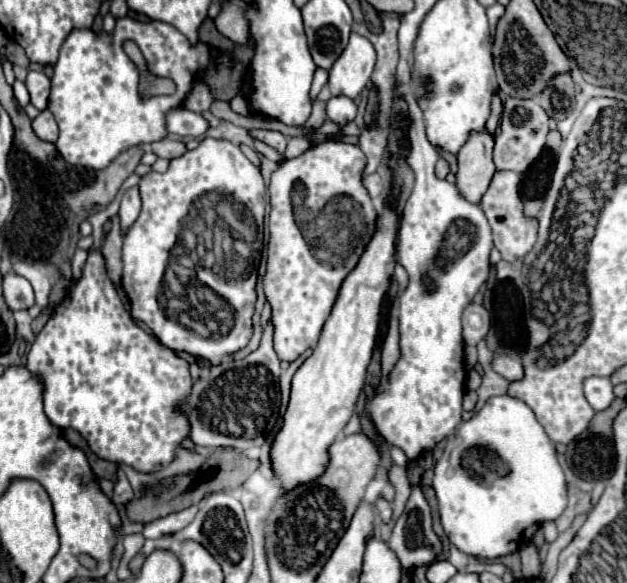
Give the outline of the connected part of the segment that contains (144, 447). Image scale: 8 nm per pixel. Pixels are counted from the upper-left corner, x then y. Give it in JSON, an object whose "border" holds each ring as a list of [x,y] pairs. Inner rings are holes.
{"border":[[[90,252],[84,274],[70,288],[66,300],[54,310],[36,342],[30,348],[26,368],[40,376],[44,412],[56,428],[72,428],[88,442],[92,452],[110,462],[124,462],[140,472],[152,472],[168,464],[174,448],[188,436],[188,422],[176,412],[176,404],[188,396],[192,378],[188,362],[178,358],[170,348],[158,344],[150,334],[132,322],[132,314],[124,310],[110,278],[104,270],[100,252]]]}

